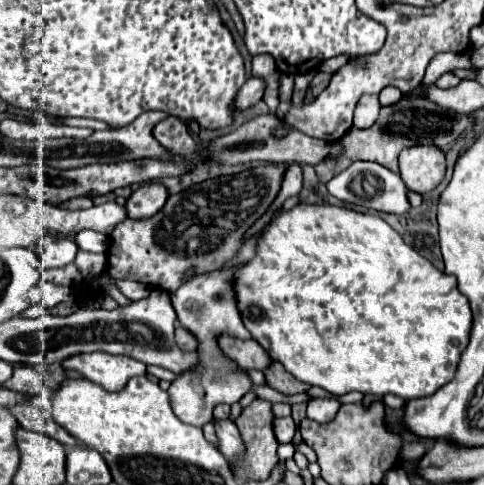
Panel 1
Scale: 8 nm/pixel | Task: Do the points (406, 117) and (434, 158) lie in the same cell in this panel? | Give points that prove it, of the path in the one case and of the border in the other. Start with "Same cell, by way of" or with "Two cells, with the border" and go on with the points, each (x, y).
Two cells, with the border (399, 173), (399, 155), (401, 154), (401, 151), (403, 149), (414, 147), (420, 144), (435, 144), (436, 146), (439, 146), (441, 149), (445, 150)

